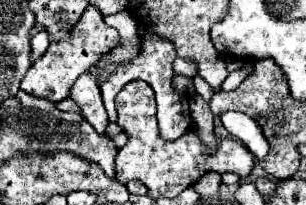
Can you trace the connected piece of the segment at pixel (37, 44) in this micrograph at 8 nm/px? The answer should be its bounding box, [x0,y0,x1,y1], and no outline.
[31,26,49,60]

